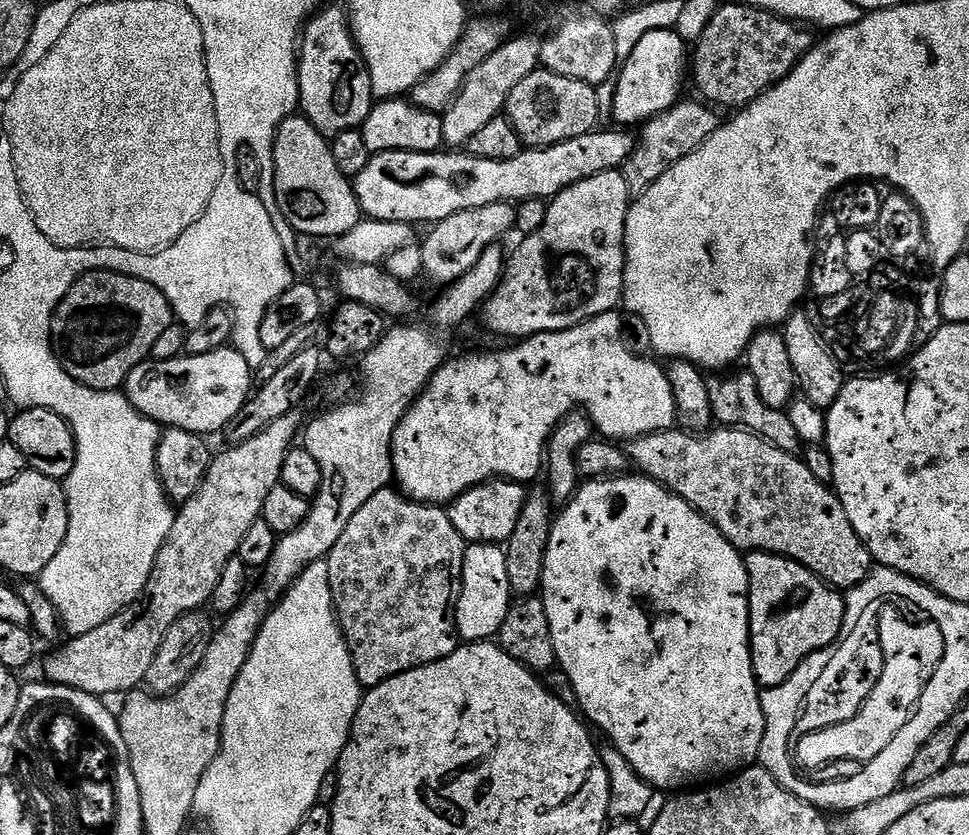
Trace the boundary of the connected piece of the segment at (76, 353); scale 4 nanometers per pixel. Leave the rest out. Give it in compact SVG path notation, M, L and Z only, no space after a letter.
M88 272L52 315L52 349L70 378L99 392L123 389L134 366L149 359L154 342L174 323L172 307L150 282L117 272Z

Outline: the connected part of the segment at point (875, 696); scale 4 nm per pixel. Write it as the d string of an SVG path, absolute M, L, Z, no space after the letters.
M885 606L880 612L880 641L882 642L882 654L884 655L884 665L882 666L882 678L878 678L878 686L874 686L873 692L865 700L857 714L844 721L840 725L830 725L820 732L806 734L800 740L792 744L792 764L796 767L796 773L800 775L812 787L820 787L820 760L870 760L875 758L890 746L890 741L910 722L916 704L922 698L922 690L934 678L938 666L944 657L944 639L942 630L938 630L935 624L923 622L924 624L911 624L902 613L899 607Z

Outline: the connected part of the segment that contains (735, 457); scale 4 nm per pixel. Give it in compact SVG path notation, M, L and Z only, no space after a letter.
M723 426L713 427L707 434L651 432L631 441L630 460L649 480L663 484L701 512L741 553L773 552L775 556L788 556L837 590L858 586L874 567L868 547L858 538L854 526L850 526L850 518L846 518L846 510L835 491L814 478L799 455L786 453L753 432Z

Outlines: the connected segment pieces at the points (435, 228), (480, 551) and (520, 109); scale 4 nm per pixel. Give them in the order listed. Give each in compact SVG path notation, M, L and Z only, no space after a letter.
M491 204L474 210L462 210L458 214L450 214L450 218L431 225L427 229L428 237L425 238L424 244L419 245L422 262L424 263L423 275L425 277L429 276L434 283L440 284L439 286L454 283L458 278L462 278L462 274L466 274L466 270L470 270L474 266L474 262L478 262L478 258L482 258L482 254L491 244L503 241L503 236L508 231L510 233L513 231L515 222L516 213L512 204Z
M468 544L464 550L462 578L456 598L456 635L464 642L488 642L499 637L502 622L506 622L508 609L512 607L514 597L510 578L506 575L506 554L498 544Z
M538 66L514 90L510 90L508 121L518 130L521 145L528 148L549 148L558 142L578 138L597 127L596 119L602 109L596 97L596 88L578 78L566 78L554 74L548 68Z

